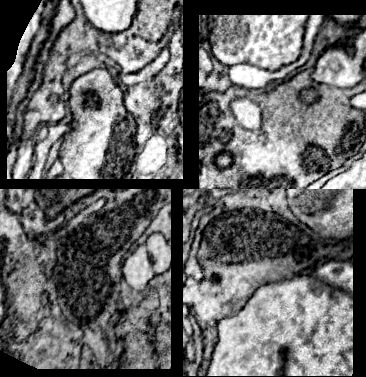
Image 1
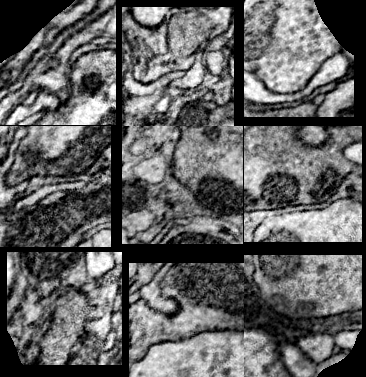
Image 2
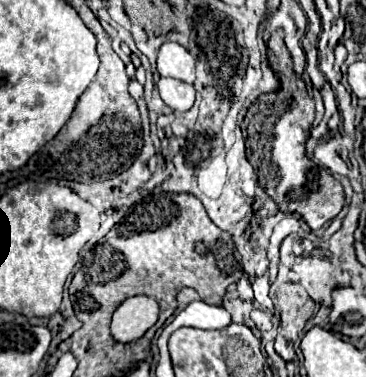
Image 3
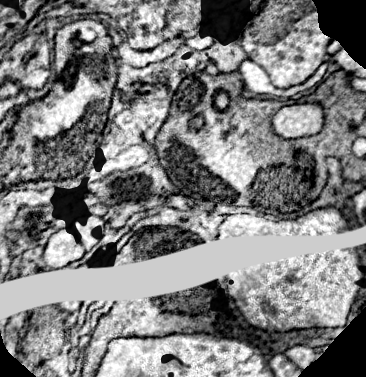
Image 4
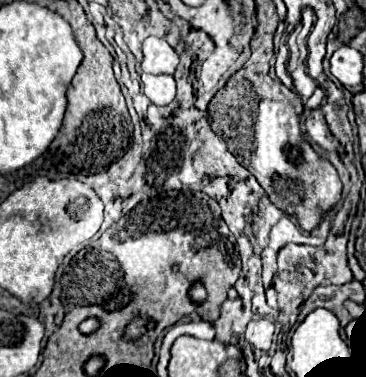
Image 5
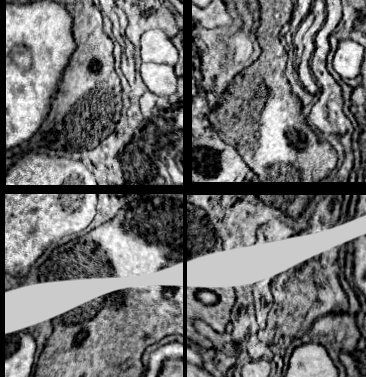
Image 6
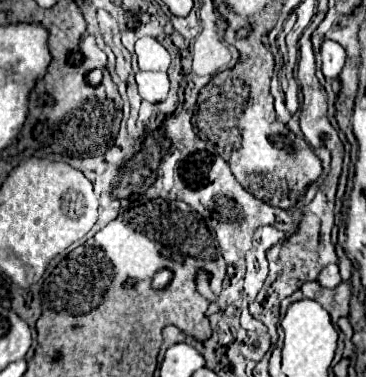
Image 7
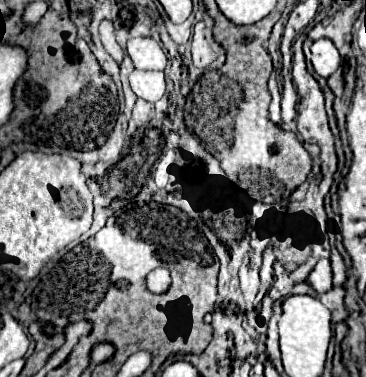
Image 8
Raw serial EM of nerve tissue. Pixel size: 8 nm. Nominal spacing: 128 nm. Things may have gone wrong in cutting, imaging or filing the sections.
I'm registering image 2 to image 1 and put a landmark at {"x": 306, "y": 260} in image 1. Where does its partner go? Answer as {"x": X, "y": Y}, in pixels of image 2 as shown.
{"x": 247, "y": 317}

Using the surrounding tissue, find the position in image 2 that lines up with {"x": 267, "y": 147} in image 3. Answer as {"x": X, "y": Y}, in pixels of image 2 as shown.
{"x": 85, "y": 148}

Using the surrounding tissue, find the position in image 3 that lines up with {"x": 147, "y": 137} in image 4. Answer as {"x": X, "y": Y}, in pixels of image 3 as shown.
{"x": 217, "y": 200}

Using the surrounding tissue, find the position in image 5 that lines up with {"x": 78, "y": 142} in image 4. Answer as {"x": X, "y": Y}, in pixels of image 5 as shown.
{"x": 244, "y": 132}

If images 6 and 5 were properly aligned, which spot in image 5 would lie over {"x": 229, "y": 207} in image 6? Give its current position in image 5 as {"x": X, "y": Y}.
{"x": 231, "y": 197}

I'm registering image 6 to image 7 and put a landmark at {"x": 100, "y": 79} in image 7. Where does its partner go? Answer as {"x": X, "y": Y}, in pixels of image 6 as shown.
{"x": 100, "y": 66}

